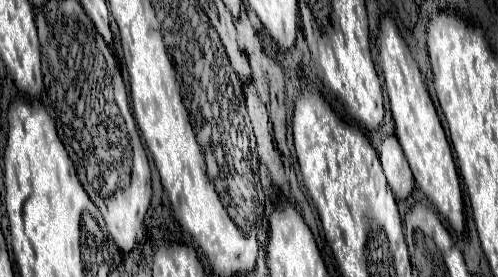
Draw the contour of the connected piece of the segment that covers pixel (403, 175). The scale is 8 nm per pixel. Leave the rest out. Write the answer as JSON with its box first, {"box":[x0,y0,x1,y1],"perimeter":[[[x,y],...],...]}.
{"box":[379,135,415,201],"perimeter":[[[389,135],[379,151],[379,159],[381,159],[381,167],[385,171],[387,183],[395,195],[397,201],[403,201],[411,195],[411,191],[415,189],[415,181],[413,181],[413,173],[407,167],[407,159],[403,155],[403,149],[397,141],[395,135]]]}

